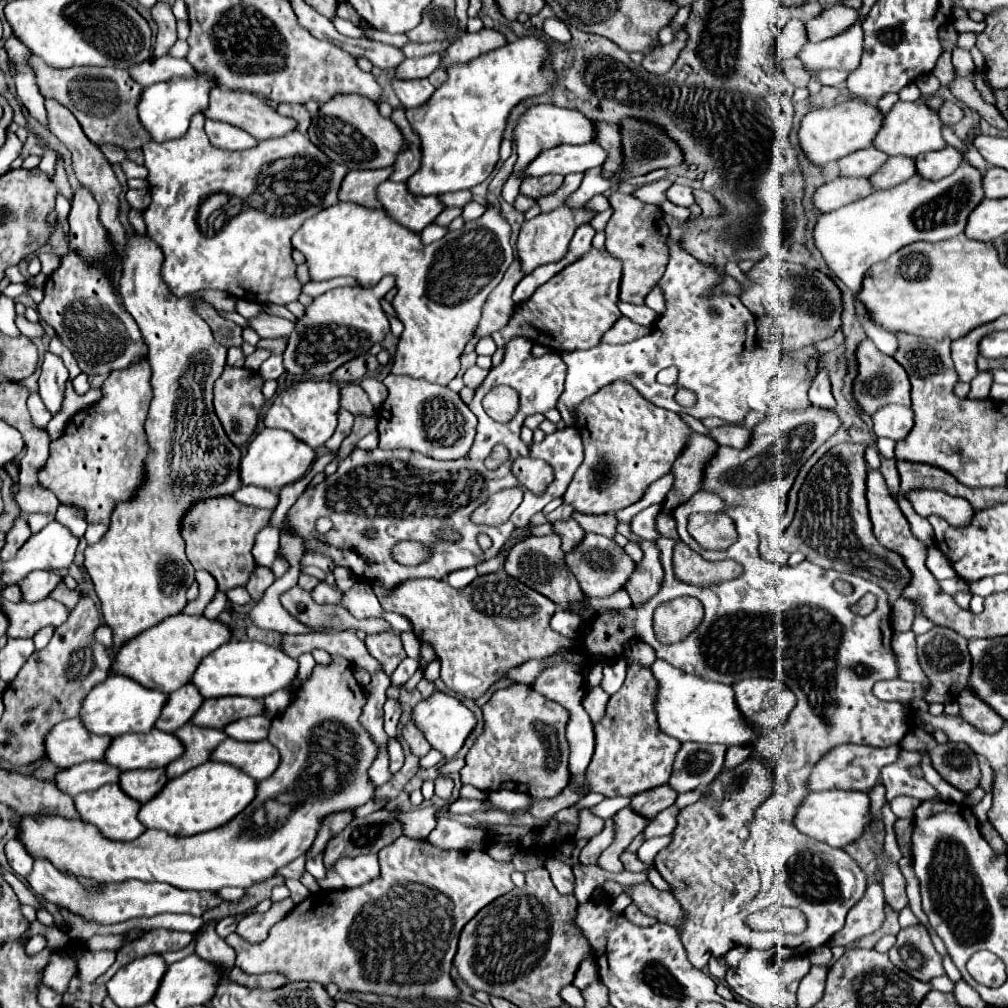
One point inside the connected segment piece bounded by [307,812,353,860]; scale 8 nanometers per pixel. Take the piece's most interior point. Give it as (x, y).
(335, 823)

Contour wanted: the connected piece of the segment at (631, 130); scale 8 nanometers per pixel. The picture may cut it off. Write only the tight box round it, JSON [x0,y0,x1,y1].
[621,120,683,176]

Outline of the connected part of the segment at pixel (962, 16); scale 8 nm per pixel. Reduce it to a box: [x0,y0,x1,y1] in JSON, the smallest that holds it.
[951,6,985,34]

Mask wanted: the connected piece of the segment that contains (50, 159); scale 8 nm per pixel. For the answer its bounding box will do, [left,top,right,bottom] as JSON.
[37,136,56,177]

